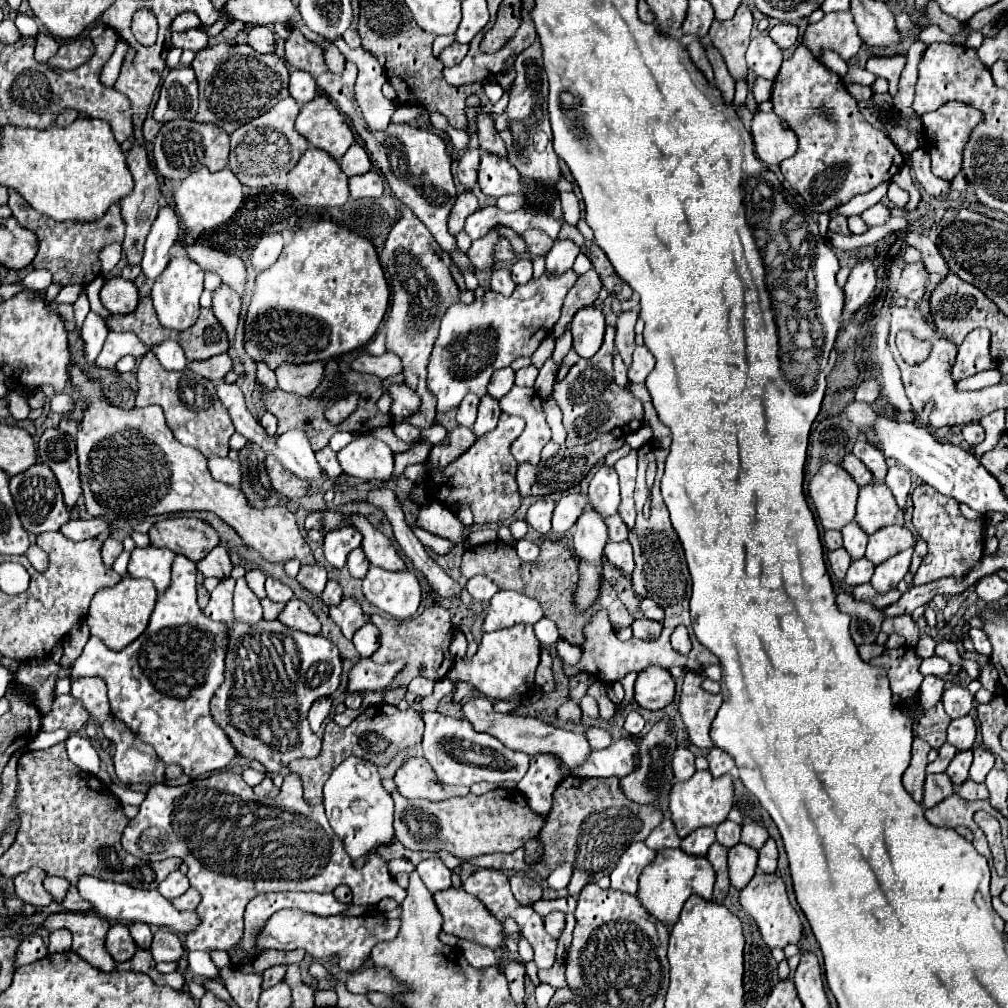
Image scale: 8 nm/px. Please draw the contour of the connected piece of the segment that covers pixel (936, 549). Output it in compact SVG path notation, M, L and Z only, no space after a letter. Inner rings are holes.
M920 485L912 493L914 501L914 529L916 533L928 543L928 553L920 565L920 569L914 575L914 585L924 585L942 577L966 577L966 573L978 565L982 559L982 549L984 549L984 527L986 519L966 519L960 509L958 501L938 493L930 485Z

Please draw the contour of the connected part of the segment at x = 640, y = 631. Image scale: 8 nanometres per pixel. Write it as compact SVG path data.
M634 619L632 629L634 629L634 637L644 641L654 641L662 633L662 623L650 621L650 619Z

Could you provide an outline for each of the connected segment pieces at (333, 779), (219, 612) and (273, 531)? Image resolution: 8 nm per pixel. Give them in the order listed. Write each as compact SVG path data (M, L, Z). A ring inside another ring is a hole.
M348 757L332 771L324 785L324 807L330 827L352 859L364 857L376 845L394 839L394 801L382 787L382 777L378 775L376 765L366 759Z
M226 577L218 583L218 587L212 591L210 603L204 609L204 613L214 621L226 621L232 623L232 593L234 593L234 579Z
M70 363L68 375L74 391L78 391L82 401L86 403L82 425L76 435L76 445L80 455L80 471L82 471L80 481L84 491L84 507L90 517L100 517L106 521L120 521L120 519L128 521L128 519L144 519L144 515L160 515L160 513L176 513L176 511L212 511L224 523L228 523L242 537L246 545L258 551L264 557L264 561L286 563L290 559L298 559L302 565L316 563L310 545L300 535L294 515L286 507L256 509L248 503L246 495L240 489L214 481L214 477L210 477L208 459L202 457L198 449L174 441L174 433L170 433L170 427L166 425L164 413L162 409L158 409L158 405L148 405L140 409L138 407L122 409L110 403L110 399L104 395L102 383L98 379L88 377L78 363Z

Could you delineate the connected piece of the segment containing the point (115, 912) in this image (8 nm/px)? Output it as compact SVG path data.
M82 875L76 883L80 895L84 901L90 903L92 913L112 921L112 923L148 923L148 925L158 925L158 927L170 927L178 935L190 933L198 925L198 917L194 911L178 911L170 905L168 899L164 899L158 891L146 891L146 889L134 889L124 883L114 883L114 881L102 881L98 877Z

